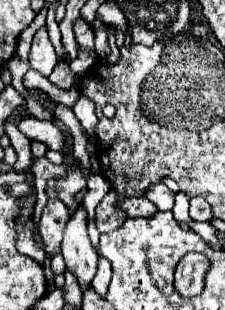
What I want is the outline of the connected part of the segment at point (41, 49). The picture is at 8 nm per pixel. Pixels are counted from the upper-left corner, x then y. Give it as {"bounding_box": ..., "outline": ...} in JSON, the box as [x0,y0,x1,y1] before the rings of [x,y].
{"bounding_box":[29,26,57,76],"outline":[[[43,26],[41,30],[37,30],[37,34],[33,36],[31,42],[31,60],[29,66],[35,68],[37,72],[41,72],[43,76],[49,76],[57,64],[57,52],[47,36],[47,26]]]}

